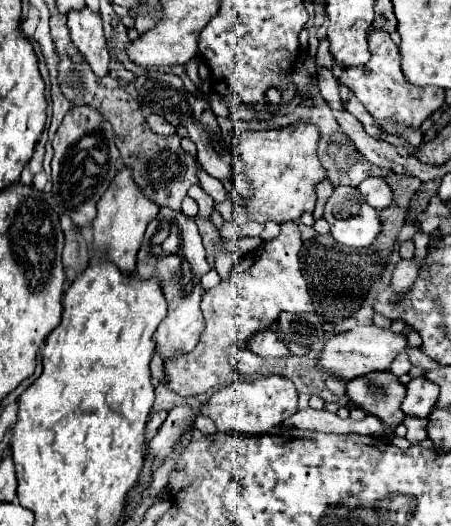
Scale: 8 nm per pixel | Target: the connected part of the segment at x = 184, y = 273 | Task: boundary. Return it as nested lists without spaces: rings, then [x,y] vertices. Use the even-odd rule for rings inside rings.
[[[161,207],[159,215],[149,223],[147,237],[143,243],[145,245],[141,245],[139,255],[137,255],[137,275],[143,279],[149,275],[157,275],[161,279],[161,287],[163,287],[169,311],[167,311],[167,317],[161,321],[161,325],[155,331],[155,343],[157,343],[157,351],[161,353],[161,357],[171,359],[177,351],[183,351],[183,353],[191,351],[197,345],[201,329],[205,329],[205,325],[203,325],[205,319],[201,319],[199,303],[201,303],[201,295],[203,295],[201,277],[209,271],[209,263],[205,259],[205,249],[201,245],[201,235],[197,231],[197,225],[183,211],[173,211],[169,207]],[[161,219],[173,219],[181,229],[181,249],[175,255],[153,255],[149,251],[149,237],[153,237]]]

